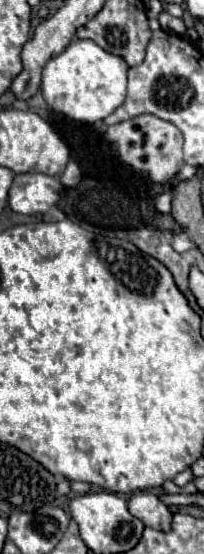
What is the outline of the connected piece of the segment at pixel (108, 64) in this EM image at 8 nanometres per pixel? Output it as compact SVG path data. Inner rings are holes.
M74 40L68 48L52 58L42 72L42 94L46 104L78 122L94 124L104 120L124 102L128 64L116 54L108 54L92 40Z

